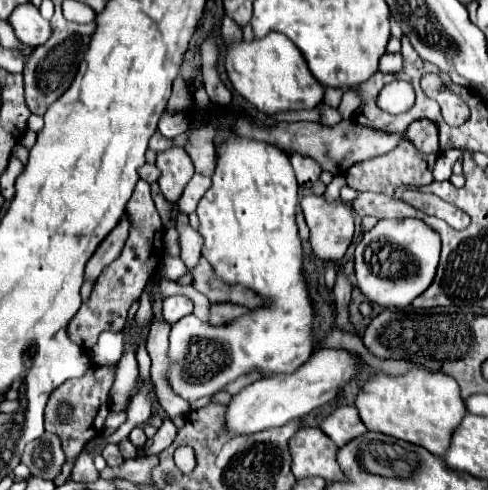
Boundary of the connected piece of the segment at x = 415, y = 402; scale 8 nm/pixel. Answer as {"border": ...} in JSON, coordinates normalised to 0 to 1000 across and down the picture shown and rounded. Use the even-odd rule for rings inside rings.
{"border":[[[846,753],[822,769],[768,761],[744,786],[727,827],[756,880],[777,880],[846,908],[863,908],[900,933],[916,924],[932,876],[957,847],[957,831],[941,806],[941,786],[928,769],[863,753]]]}

